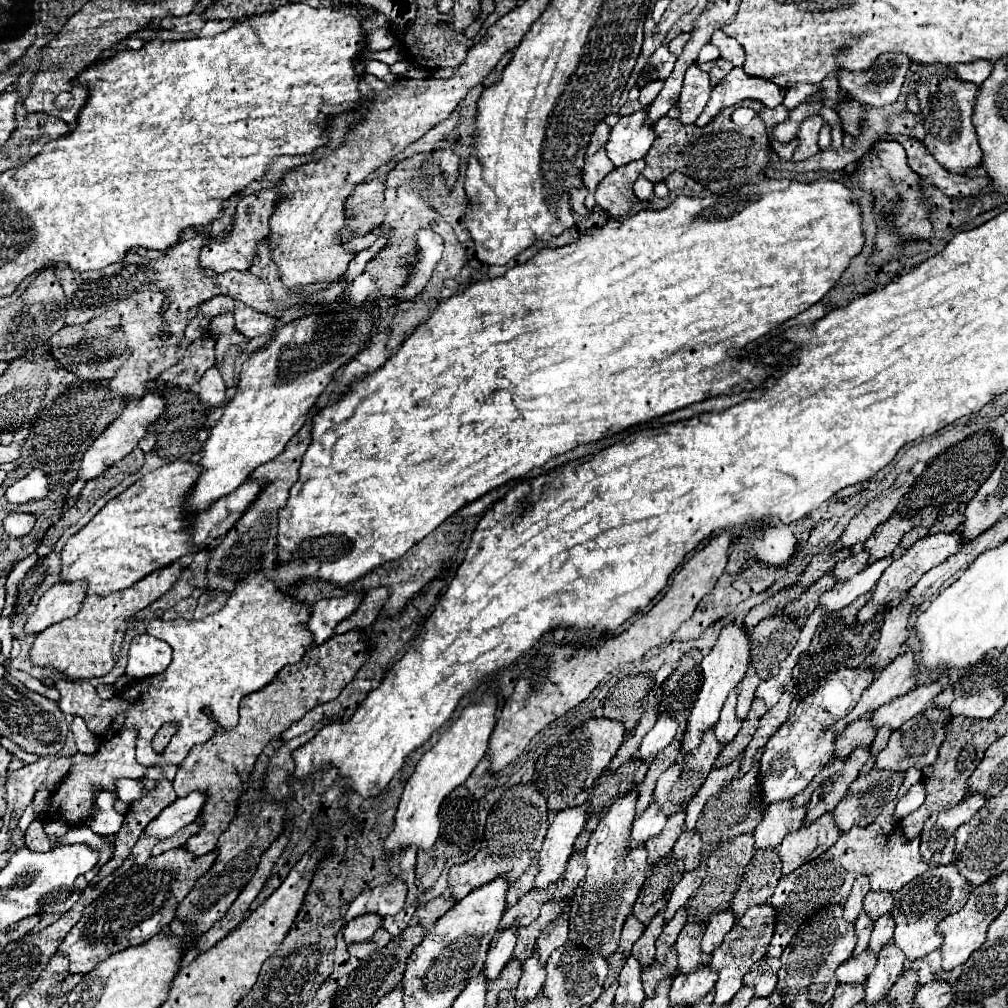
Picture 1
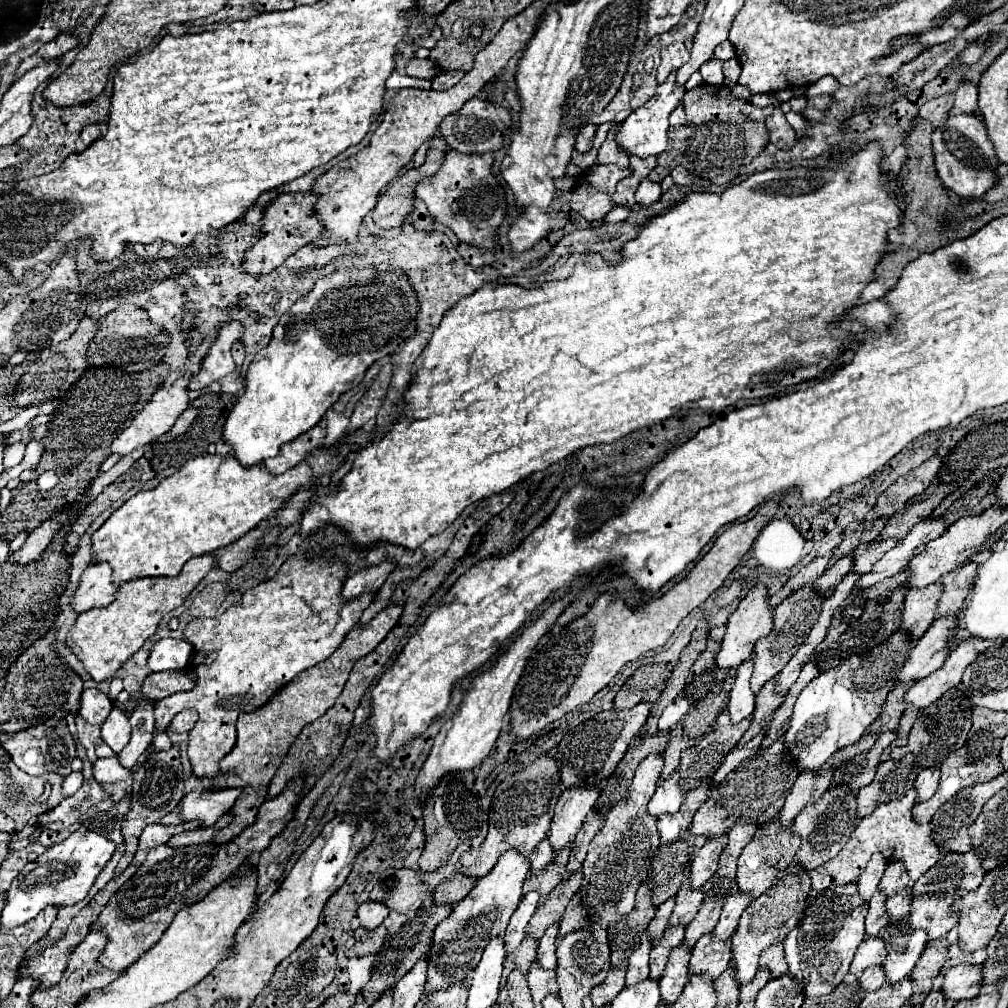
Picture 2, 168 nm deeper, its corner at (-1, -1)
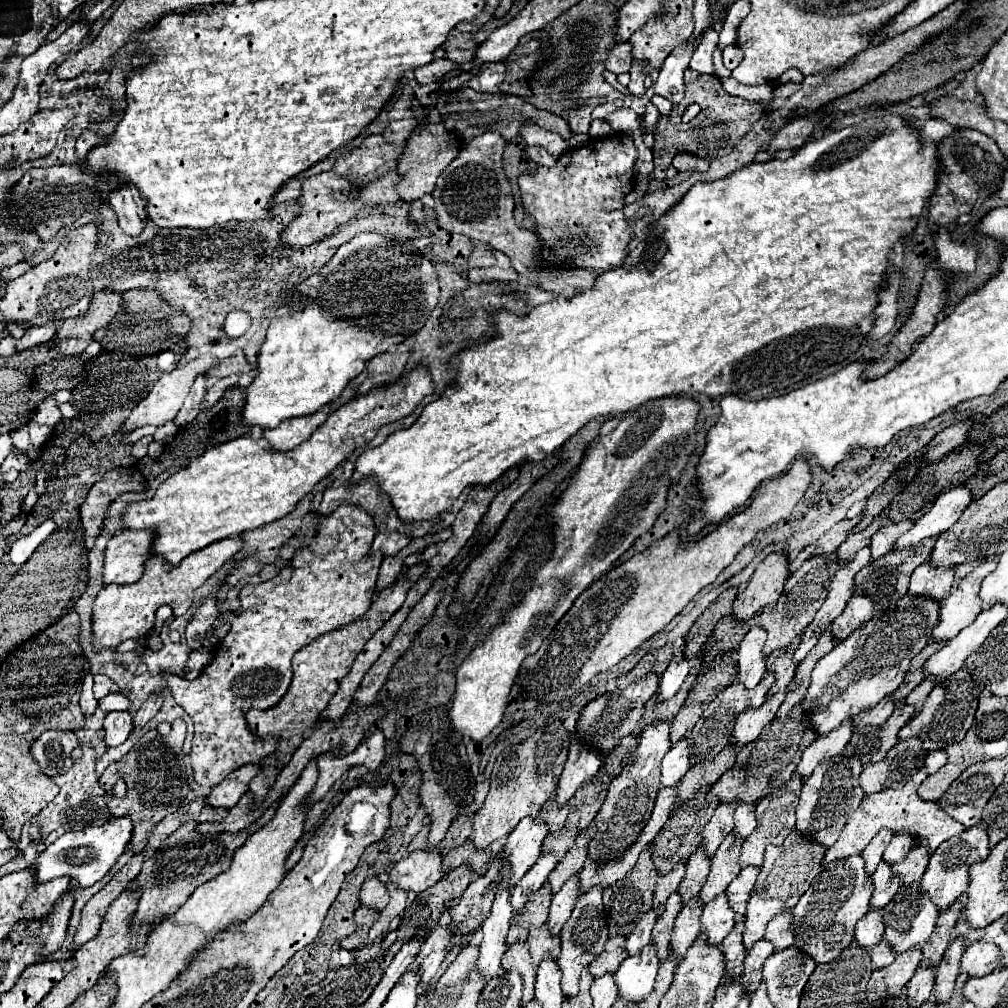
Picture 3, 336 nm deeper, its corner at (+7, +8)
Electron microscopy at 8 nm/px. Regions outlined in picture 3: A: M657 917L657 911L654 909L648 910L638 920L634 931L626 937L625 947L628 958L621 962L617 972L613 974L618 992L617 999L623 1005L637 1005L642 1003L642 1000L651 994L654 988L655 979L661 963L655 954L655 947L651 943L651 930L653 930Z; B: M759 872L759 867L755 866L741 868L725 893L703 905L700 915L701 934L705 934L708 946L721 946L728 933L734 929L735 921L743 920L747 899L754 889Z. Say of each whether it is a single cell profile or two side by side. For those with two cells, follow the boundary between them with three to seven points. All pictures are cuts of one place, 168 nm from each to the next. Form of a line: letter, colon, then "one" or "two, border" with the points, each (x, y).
A: two, border (651, 943), (640, 952), (628, 955)
B: two, border (725, 893), (726, 903), (736, 919)

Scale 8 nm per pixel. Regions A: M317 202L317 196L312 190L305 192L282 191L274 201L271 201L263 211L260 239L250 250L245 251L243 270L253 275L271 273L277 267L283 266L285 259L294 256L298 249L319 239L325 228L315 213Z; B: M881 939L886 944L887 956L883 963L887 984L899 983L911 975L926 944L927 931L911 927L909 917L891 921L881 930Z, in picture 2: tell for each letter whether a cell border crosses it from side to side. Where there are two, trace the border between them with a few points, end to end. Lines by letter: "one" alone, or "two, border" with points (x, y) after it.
A: one
B: one

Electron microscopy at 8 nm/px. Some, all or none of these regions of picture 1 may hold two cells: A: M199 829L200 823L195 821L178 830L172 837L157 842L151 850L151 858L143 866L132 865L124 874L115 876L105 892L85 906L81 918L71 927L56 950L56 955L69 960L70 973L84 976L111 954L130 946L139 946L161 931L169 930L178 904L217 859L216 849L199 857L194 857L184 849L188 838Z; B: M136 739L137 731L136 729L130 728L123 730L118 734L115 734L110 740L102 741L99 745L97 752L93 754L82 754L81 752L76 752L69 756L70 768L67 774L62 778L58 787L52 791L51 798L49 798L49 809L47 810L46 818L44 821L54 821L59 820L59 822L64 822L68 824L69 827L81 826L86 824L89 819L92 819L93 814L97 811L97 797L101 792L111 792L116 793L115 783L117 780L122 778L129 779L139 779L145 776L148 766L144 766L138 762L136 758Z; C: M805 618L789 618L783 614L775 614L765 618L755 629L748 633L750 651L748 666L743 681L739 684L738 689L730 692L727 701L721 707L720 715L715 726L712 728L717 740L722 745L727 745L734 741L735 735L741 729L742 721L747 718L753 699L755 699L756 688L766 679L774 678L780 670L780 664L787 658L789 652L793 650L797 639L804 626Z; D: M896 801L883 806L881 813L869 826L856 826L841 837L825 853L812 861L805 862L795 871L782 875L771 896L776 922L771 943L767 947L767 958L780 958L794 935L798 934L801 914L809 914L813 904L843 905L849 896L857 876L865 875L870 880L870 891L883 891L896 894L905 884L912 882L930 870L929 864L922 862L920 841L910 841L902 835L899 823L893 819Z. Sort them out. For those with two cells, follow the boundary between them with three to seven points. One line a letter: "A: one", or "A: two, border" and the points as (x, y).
A: two, border (183, 847), (166, 849), (151, 857)
B: one
C: two, border (738, 689), (734, 711), (742, 720)
D: one

